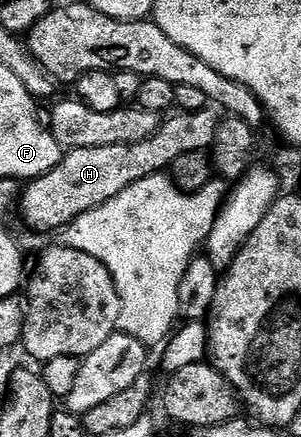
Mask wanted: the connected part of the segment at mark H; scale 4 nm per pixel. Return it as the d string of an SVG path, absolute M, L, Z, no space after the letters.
M210 107L195 113L178 111L167 116L159 124L158 130L140 143L69 150L52 171L31 180L25 186L27 189L21 190L20 209L22 205L22 217L27 227L38 233L65 230L77 217L84 215L84 211L92 211L108 203L108 199L116 199L116 195L132 187L132 183L169 170L180 155L206 153L218 134L220 117L217 115Z

